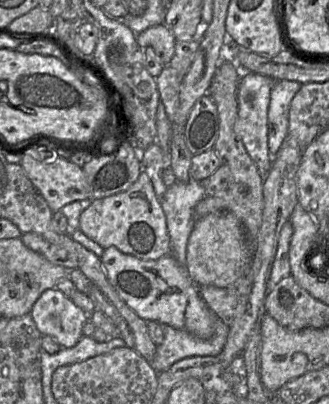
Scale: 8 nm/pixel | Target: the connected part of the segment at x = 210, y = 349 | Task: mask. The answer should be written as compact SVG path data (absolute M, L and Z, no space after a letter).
M216 318L216 332L208 339L201 339L185 330L175 329L166 324L160 324L164 332L163 342L156 346L156 352L150 361L151 367L161 373L176 362L197 356L218 355L227 340L229 326L220 318Z

